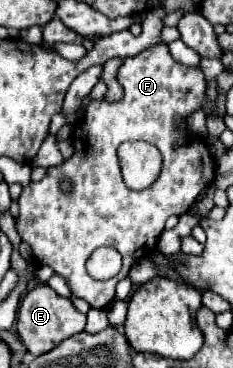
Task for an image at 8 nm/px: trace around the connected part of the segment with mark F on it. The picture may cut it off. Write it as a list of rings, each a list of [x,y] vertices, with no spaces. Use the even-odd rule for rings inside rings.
[[[155,45],[141,51],[139,55],[127,57],[117,73],[117,81],[125,89],[123,101],[115,105],[107,105],[107,101],[89,103],[83,121],[77,123],[73,129],[73,147],[75,147],[73,157],[65,159],[61,165],[49,167],[45,177],[37,183],[29,183],[19,197],[21,215],[17,221],[17,231],[21,239],[31,245],[35,261],[39,265],[49,265],[55,273],[65,277],[67,283],[71,285],[73,295],[85,299],[95,309],[105,309],[115,299],[115,285],[127,277],[131,265],[147,257],[147,253],[151,255],[151,251],[157,245],[157,237],[163,233],[167,217],[183,215],[197,201],[199,193],[205,187],[209,187],[215,179],[215,159],[211,157],[207,145],[201,139],[195,139],[187,131],[189,115],[199,111],[205,99],[207,81],[201,67],[187,67],[183,63],[177,63],[171,57],[167,45]],[[125,141],[147,141],[155,145],[163,155],[163,169],[159,179],[143,191],[129,189],[121,177],[117,147]],[[61,177],[71,179],[73,183],[71,193],[63,193],[59,189]],[[97,247],[113,247],[123,257],[121,271],[109,281],[97,281],[85,269],[89,255]]]

